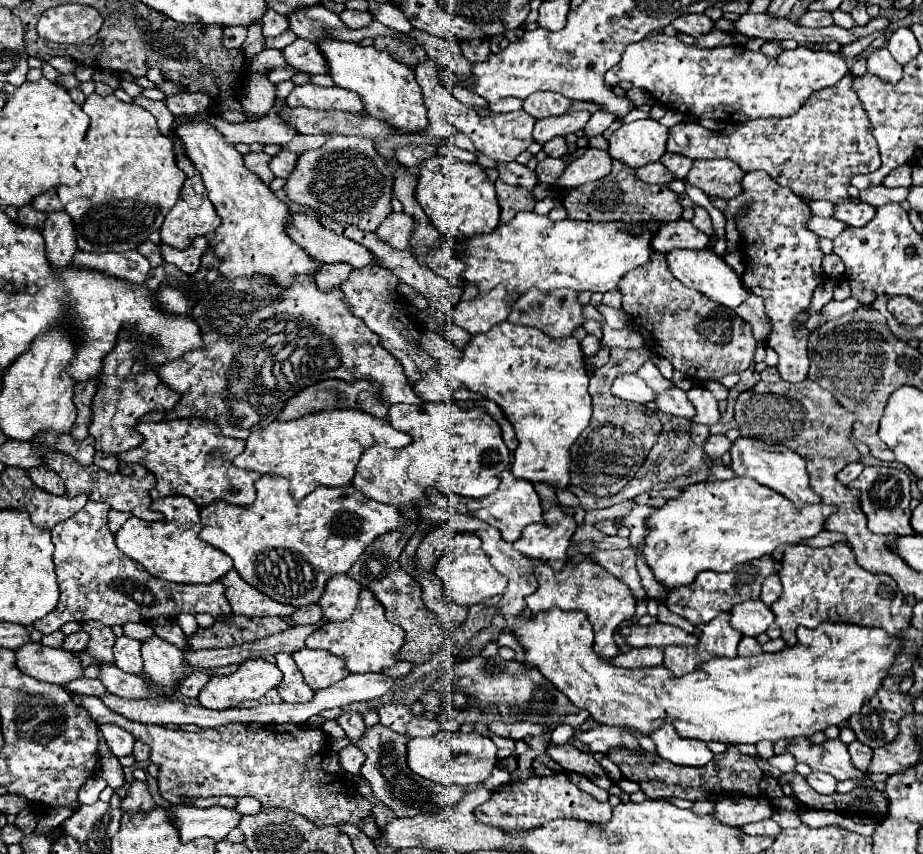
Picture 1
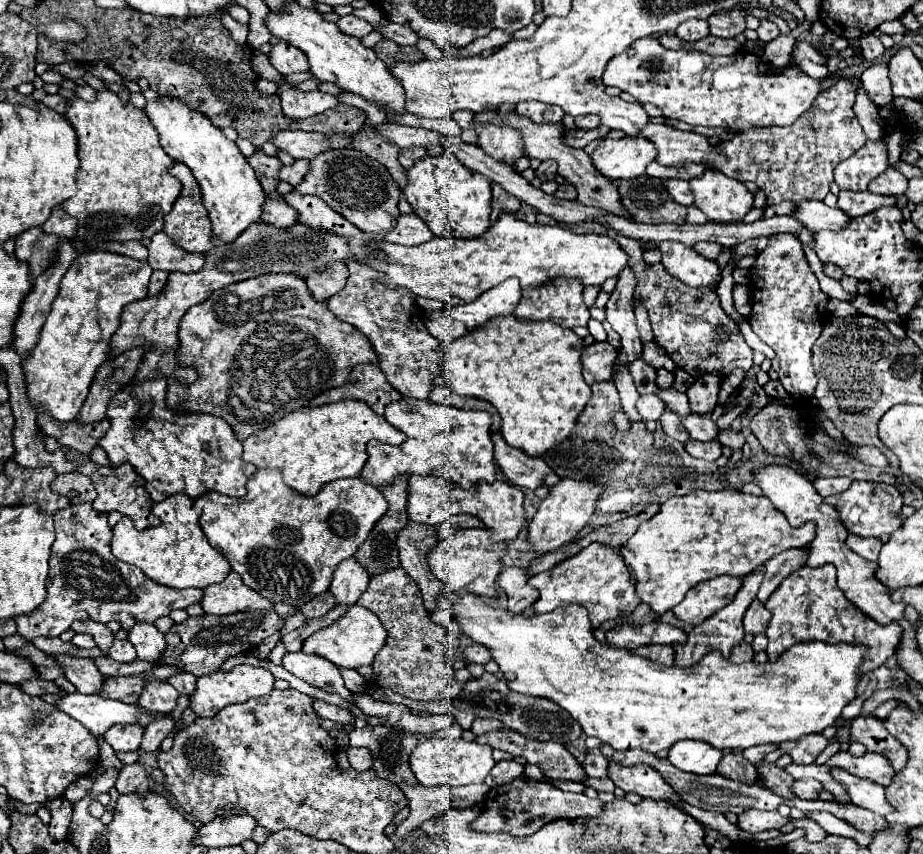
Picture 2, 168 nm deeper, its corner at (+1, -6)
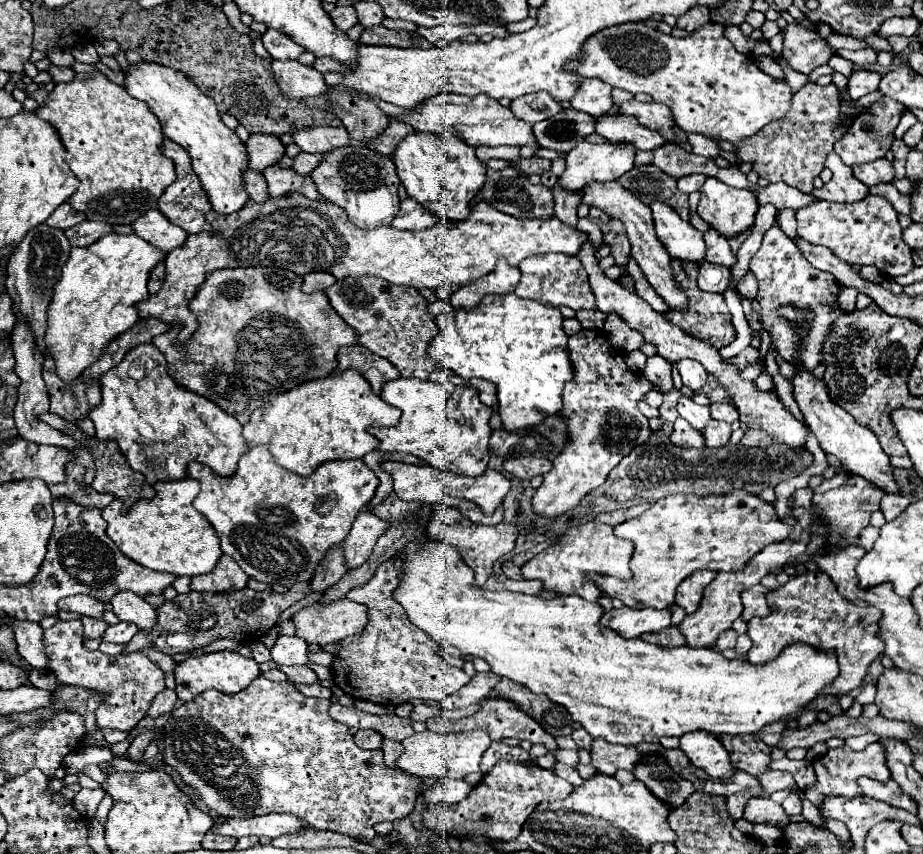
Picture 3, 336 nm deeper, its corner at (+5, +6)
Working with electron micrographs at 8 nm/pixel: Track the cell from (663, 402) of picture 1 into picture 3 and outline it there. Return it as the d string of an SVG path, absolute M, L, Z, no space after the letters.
M710 419L708 425L704 427L704 439L706 439L706 447L720 447L720 445L726 445L728 439L730 439L730 425L728 423L722 423L722 421L714 421Z

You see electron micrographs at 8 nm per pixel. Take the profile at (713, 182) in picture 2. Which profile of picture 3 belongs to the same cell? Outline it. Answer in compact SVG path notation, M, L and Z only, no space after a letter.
M706 177L700 189L698 215L724 237L738 235L754 223L758 203L748 189L730 187L716 177Z

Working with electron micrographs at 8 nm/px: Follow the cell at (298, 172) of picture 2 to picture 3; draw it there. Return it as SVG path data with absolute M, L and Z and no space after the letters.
M298 153L298 155L294 157L292 169L294 169L298 175L308 175L308 173L318 165L320 159L322 159L320 153Z

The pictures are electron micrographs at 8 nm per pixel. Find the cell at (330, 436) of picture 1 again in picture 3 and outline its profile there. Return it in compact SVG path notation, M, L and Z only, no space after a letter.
M346 371L340 375L328 375L326 379L320 381L308 381L292 391L280 393L268 407L260 407L250 415L250 421L244 425L242 437L250 447L268 445L268 449L276 457L276 463L282 465L284 469L298 475L312 475L312 471L326 461L362 459L368 451L376 449L378 445L376 437L372 437L366 429L370 425L394 427L398 425L398 421L400 421L400 411L396 407L384 403L378 395L374 395L368 381L360 373Z

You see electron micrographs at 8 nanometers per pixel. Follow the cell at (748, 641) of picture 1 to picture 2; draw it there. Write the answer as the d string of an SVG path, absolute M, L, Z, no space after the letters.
M740 641L738 645L732 647L730 659L734 663L746 663L746 661L752 661L752 657L754 657L754 651L752 651L752 647L746 641Z

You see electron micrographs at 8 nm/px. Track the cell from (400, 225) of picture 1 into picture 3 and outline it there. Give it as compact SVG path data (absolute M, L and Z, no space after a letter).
M404 199L400 201L400 211L392 221L392 227L396 229L408 229L408 231L420 231L436 225L438 219L432 217L418 201Z

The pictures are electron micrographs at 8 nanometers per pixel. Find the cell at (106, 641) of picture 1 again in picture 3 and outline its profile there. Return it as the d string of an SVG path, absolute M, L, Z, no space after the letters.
M72 595L72 597L66 597L64 601L60 601L60 609L62 611L74 611L78 615L102 619L104 603L100 603L100 601L96 601L94 597L88 597L88 595Z

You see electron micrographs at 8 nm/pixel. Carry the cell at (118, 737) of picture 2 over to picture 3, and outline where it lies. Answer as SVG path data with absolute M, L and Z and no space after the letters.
M60 621L54 627L44 631L44 643L48 645L48 653L52 657L48 669L54 671L62 685L80 685L82 681L96 681L96 689L108 693L106 701L96 709L96 723L102 729L118 729L130 733L138 721L146 715L152 699L166 687L164 673L148 661L144 653L128 653L128 655L104 655L100 651L86 651L82 647L82 623L76 621Z

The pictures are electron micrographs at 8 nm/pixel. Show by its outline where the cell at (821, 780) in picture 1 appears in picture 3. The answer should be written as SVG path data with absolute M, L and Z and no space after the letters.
M768 771L768 773L764 773L764 777L758 777L758 779L768 795L774 791L780 791L780 789L788 789L796 783L792 773L788 773L788 771Z

